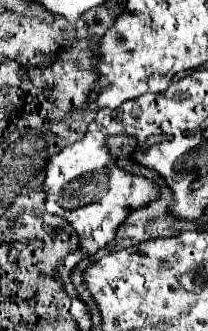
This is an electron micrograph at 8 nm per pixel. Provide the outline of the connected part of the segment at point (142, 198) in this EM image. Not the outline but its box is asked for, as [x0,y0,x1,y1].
[42,122,158,278]

